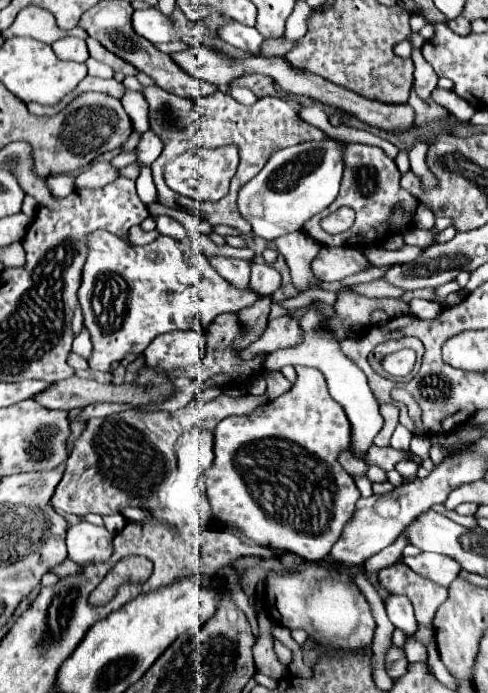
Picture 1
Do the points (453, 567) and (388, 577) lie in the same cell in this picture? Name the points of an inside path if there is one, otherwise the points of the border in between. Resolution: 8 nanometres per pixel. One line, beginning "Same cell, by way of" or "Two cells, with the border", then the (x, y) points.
Two cells, with the border (404, 563), (413, 572), (424, 576), (426, 579), (433, 580), (437, 584), (448, 587)

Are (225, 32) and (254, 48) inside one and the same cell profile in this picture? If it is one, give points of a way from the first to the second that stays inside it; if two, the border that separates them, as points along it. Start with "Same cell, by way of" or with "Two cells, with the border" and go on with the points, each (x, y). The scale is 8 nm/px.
Same cell, by way of (245, 32)

